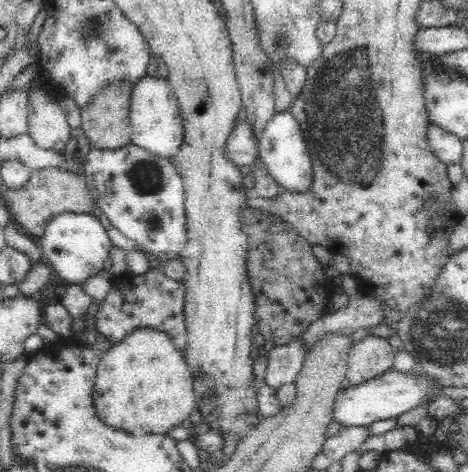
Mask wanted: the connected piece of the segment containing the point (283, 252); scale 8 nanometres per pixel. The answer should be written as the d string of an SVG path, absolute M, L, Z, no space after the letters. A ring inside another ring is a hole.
M250 207L242 209L239 215L241 216L241 231L247 236L245 271L255 301L253 312L255 324L258 324L258 332L266 340L270 340L270 334L272 334L274 344L287 343L294 337L300 337L308 325L324 312L324 306L318 308L318 294L312 284L326 282L326 274L322 272L320 261L312 253L312 244L300 236L300 233L291 224L277 216Z

